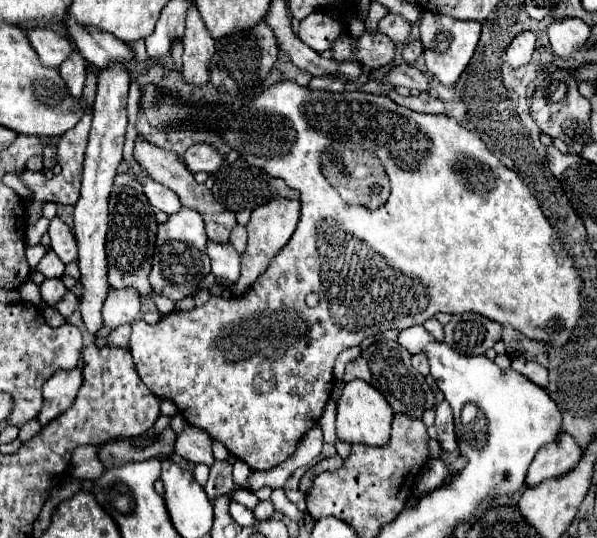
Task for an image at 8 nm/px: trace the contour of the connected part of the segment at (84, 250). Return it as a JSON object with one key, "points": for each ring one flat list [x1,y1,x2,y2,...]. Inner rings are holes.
{"points":[[110,64,110,68,102,68,98,74,98,90,94,98,94,118,92,130,88,138,86,158,84,158,84,174,82,174,82,192,80,200,74,208,74,236,78,244,78,268,80,268,80,314,84,326,90,334,96,334,102,328,102,304,108,296,108,262,106,262,106,232,108,232,108,196,114,184,116,168,122,160,122,146,126,136,126,98,128,98,130,74,124,64]]}

